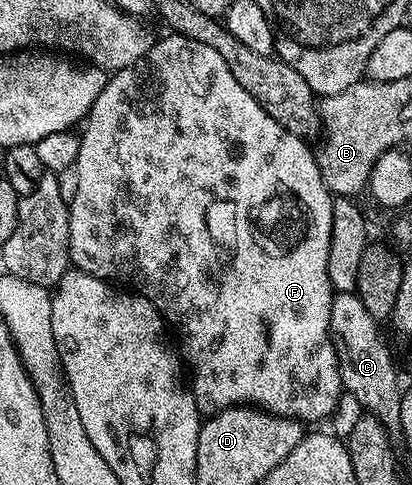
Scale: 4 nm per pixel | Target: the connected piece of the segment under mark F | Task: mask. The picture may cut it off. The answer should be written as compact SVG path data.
M169 32L166 35L166 38L158 37L154 41L153 47L137 63L116 71L110 77L109 82L103 88L103 92L99 92L99 100L95 100L95 104L89 109L88 118L83 123L85 131L80 131L79 134L81 143L79 144L79 156L77 157L76 164L77 171L79 172L79 184L75 187L75 192L68 199L70 263L76 269L87 272L91 276L104 278L106 282L120 284L130 291L141 294L147 300L151 300L151 304L161 313L162 318L171 327L175 338L175 333L177 333L178 339L176 338L176 341L179 343L179 353L184 365L187 367L188 373L191 375L191 389L194 398L197 399L197 404L202 415L217 414L221 410L226 410L232 406L251 406L259 410L266 410L268 414L278 414L284 418L296 418L302 424L317 422L320 418L328 419L332 415L343 393L339 360L337 359L335 344L331 340L331 332L329 331L331 328L331 304L333 303L335 291L331 280L327 276L327 252L331 248L331 208L333 207L334 195L330 194L329 189L323 184L323 176L317 167L317 156L311 149L310 143L304 138L287 132L287 128L279 125L261 107L259 100L255 100L255 96L251 96L251 92L247 92L247 88L243 88L243 84L239 84L239 80L235 80L235 76L231 76L231 68L227 68L227 64L223 64L223 56L219 56L219 52L215 52L215 48L211 48L207 44L199 44L199 40L187 40L187 36L183 36L182 34Z

